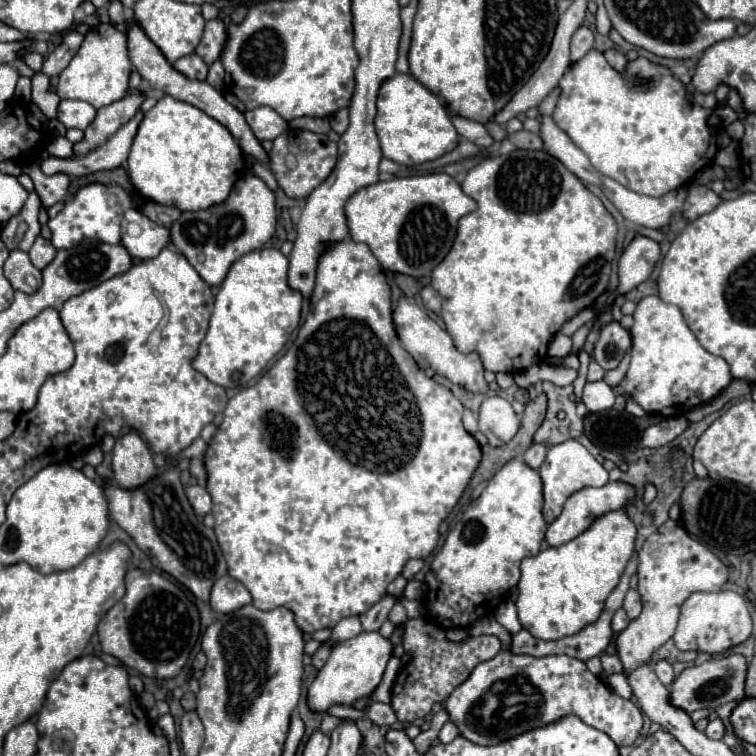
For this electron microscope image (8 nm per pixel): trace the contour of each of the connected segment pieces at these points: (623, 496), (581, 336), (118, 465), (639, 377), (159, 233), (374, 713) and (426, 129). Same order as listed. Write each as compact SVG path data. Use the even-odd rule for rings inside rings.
M609 482L601 488L583 488L575 494L571 494L563 506L563 512L559 514L557 520L553 520L549 526L547 526L547 532L545 532L545 542L549 546L561 546L569 540L573 540L575 536L579 536L583 530L587 530L591 526L591 522L601 516L603 512L609 512L609 510L619 510L619 508L625 508L627 502L635 496L635 490L623 482Z
M587 322L581 330L577 330L577 332L571 336L571 338L573 338L573 352L571 352L571 354L577 354L577 352L583 348L583 342L585 342L585 338L587 338L587 332L589 332L591 324L593 324L593 322Z
M137 434L117 438L113 448L113 474L119 488L135 490L151 480L155 472L151 452Z
M647 296L637 304L633 318L631 364L617 394L631 396L645 412L677 416L709 402L731 384L733 376L727 362L699 344L677 306L663 302L659 296Z
M129 208L121 222L121 244L135 260L149 260L171 244L171 232L169 228L151 222L139 210Z
M373 702L365 710L365 718L375 722L377 726L391 726L393 722L397 722L397 716L395 716L393 708L389 704L383 704L383 702Z
M401 72L387 78L379 88L375 130L383 156L405 166L435 160L457 146L457 130L453 128L451 118L439 98L431 94L411 74Z

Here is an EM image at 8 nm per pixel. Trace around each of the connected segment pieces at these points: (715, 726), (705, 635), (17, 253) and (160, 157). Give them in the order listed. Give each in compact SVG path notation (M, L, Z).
M717 718L717 720L711 720L711 722L707 724L705 736L707 736L707 738L713 738L713 740L721 740L723 730L725 730L725 726L723 726L723 722Z
M733 590L695 592L681 606L681 616L673 640L675 646L683 652L695 650L707 654L723 654L745 642L751 636L751 630L753 630L753 622L743 596L739 596Z
M13 250L5 262L5 276L7 280L11 282L11 286L15 290L21 290L21 292L27 292L31 294L33 290L23 282L23 278L27 274L33 274L37 278L37 282L41 282L41 272L31 264L29 260L29 254L23 252L23 250Z
M163 96L149 112L145 112L145 118L139 124L139 130L127 160L129 182L135 186L135 190L143 198L157 204L165 204L165 206L175 206L181 212L207 210L209 206L215 206L227 200L235 180L243 174L243 170L245 170L245 156L239 144L235 142L235 138L231 136L231 132L217 120L209 118L203 110L187 102L175 100L171 96Z

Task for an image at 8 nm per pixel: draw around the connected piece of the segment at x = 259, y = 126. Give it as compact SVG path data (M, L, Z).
M267 106L247 110L245 120L253 130L255 138L259 140L275 140L279 134L287 130L287 122L273 108L267 108Z

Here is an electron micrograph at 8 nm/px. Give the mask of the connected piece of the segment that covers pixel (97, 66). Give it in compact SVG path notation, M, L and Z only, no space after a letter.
M97 24L85 34L85 40L71 58L69 66L59 74L57 96L85 100L93 108L109 106L127 94L129 72L131 62L127 56L127 36L113 24Z

